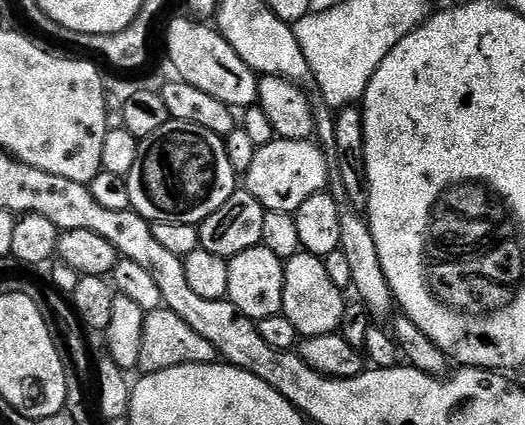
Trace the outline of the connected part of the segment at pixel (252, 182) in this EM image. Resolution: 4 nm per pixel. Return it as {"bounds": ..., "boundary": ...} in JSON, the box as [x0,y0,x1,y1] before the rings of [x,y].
{"bounds":[245,139,329,213],"boundary":[[[276,139],[265,147],[256,149],[253,155],[253,167],[245,174],[246,192],[252,193],[267,211],[285,211],[296,213],[313,195],[324,192],[329,185],[327,157],[318,144],[306,141],[285,141]]]}

